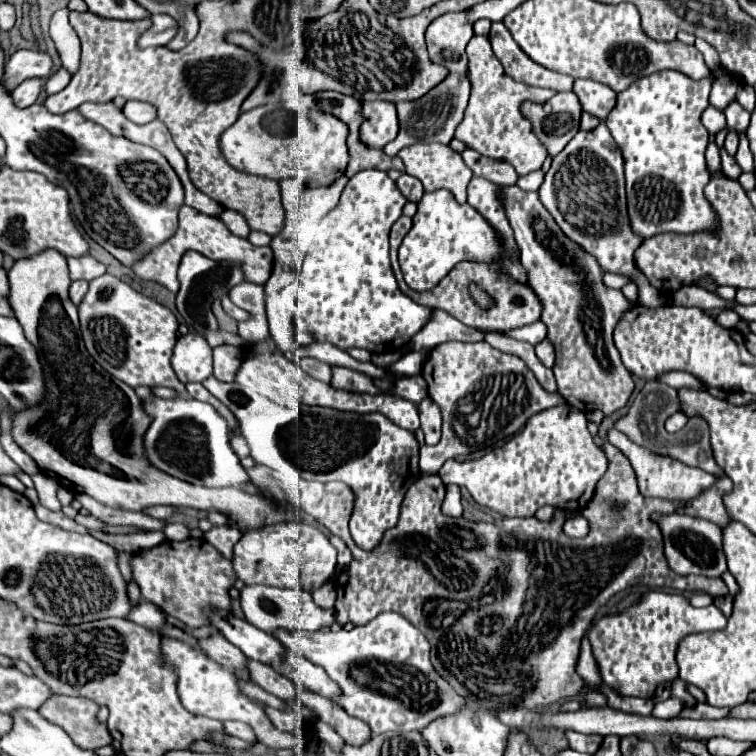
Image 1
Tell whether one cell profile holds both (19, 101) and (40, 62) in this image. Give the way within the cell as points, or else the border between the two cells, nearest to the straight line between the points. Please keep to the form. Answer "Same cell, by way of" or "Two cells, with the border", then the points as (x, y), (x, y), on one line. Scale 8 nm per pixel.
Two cells, with the border (10, 94), (18, 85), (27, 80), (33, 78), (44, 79)

